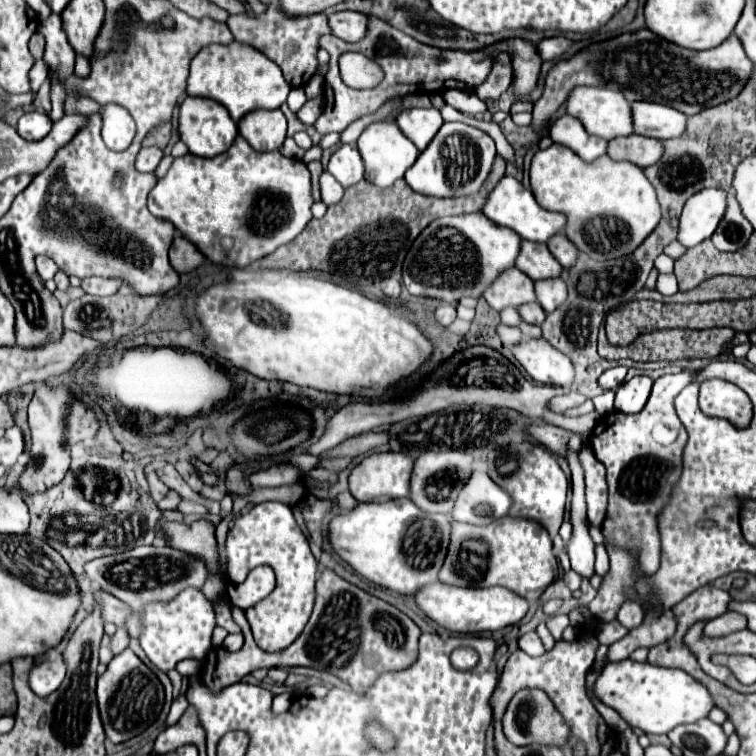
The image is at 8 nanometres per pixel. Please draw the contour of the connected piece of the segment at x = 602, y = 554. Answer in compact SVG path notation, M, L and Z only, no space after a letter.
M596 545L596 573L600 577L604 577L610 569L610 563L608 563L608 553L606 553L606 547L604 545Z

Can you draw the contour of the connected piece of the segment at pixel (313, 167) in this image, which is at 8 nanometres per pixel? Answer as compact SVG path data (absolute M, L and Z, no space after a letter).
M310 161L310 163L308 163L308 169L310 169L310 173L312 173L312 195L314 195L314 199L318 201L318 199L320 199L319 179L324 169L322 169L320 161Z

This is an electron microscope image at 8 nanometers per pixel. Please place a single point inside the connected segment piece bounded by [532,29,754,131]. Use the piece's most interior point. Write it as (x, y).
(645, 67)

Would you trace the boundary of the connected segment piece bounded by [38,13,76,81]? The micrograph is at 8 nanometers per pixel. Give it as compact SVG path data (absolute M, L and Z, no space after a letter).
M52 13L48 19L44 19L40 23L38 29L44 37L46 37L46 53L44 53L44 61L50 67L50 75L56 71L60 81L64 81L64 77L68 77L68 73L74 71L74 49L68 43L68 37L62 29L62 19L60 15Z

